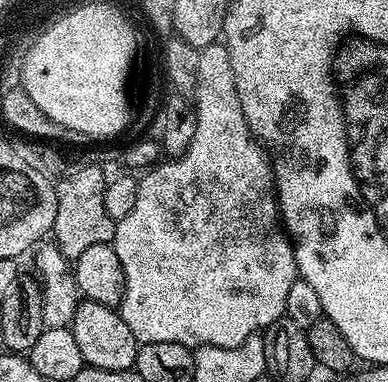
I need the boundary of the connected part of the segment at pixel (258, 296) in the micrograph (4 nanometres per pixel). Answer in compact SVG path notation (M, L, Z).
M217 42L199 49L199 51L198 78L196 91L194 93L198 126L194 130L194 142L190 142L188 149L180 156L165 159L163 162L147 169L147 171L139 177L138 198L135 200L132 209L130 209L130 214L126 214L126 218L116 221L116 239L114 241L114 247L118 254L118 262L122 262L122 274L124 275L124 296L120 299L118 311L121 318L126 322L126 326L130 326L130 334L134 334L137 345L149 344L150 342L178 342L179 344L185 344L186 347L193 350L197 348L205 348L206 346L214 346L215 348L233 348L234 346L242 346L242 342L246 342L246 338L263 333L275 320L279 320L281 316L285 315L287 310L287 294L290 291L290 286L292 286L298 278L298 273L296 271L296 249L291 239L289 239L285 233L284 225L280 218L280 209L276 202L276 179L272 177L272 161L264 145L253 136L252 128L246 122L246 114L244 113L242 102L238 96L238 86L236 85L236 79L234 78L234 66L232 65L232 58L228 53L228 45L223 42Z

